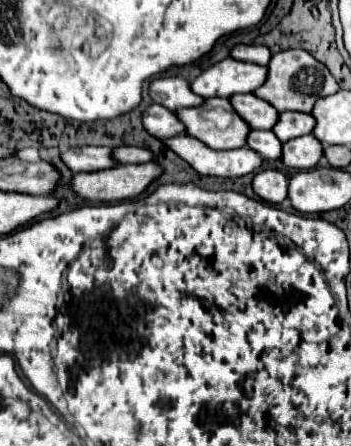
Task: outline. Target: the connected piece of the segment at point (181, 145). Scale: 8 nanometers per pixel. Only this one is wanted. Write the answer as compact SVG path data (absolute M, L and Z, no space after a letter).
M179 134L161 140L169 150L181 156L193 170L201 176L221 176L233 178L257 172L263 158L257 156L251 148L235 148L235 150L211 150L209 146L201 144L199 140Z

